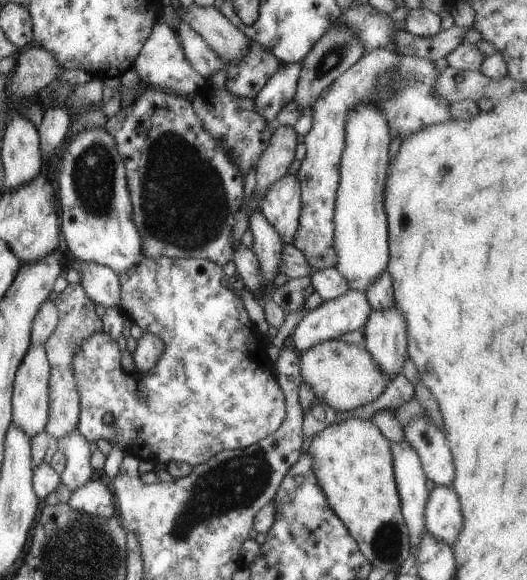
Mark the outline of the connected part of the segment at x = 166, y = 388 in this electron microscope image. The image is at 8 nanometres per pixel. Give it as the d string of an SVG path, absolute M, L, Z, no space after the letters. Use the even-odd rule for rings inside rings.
M163 256L160 258L146 258L141 259L141 263L129 271L123 271L119 273L119 279L121 279L121 305L120 309L123 314L131 319L133 323L139 325L144 332L151 333L151 335L157 335L163 343L165 343L165 351L161 355L161 359L149 369L146 373L128 373L121 367L121 351L117 342L109 333L105 331L99 331L99 333L93 333L91 337L87 337L81 347L75 351L73 355L73 373L75 374L75 383L77 383L77 391L79 391L81 402L81 413L79 413L79 423L77 423L77 429L86 438L87 441L97 441L103 439L109 441L111 445L117 445L121 449L125 449L125 413L127 413L127 407L145 407L145 411L139 411L141 415L137 415L137 421L141 421L141 427L139 427L139 435L133 437L129 435L129 453L135 455L140 460L151 460L154 464L161 463L161 465L167 465L170 461L179 461L179 463L187 463L187 465L199 465L209 461L213 455L221 453L225 450L236 450L244 447L249 447L262 439L265 439L268 435L275 433L286 416L286 397L284 396L281 386L276 380L276 371L274 369L274 362L267 356L267 349L269 344L263 341L263 335L260 334L254 323L249 320L247 309L243 305L243 300L239 295L235 295L231 289L227 289L226 275L223 273L223 268L219 267L217 263L207 261L201 258L185 258L185 259L171 259L170 257ZM111 412L113 414L114 421L111 426L103 423L103 417L105 413Z

